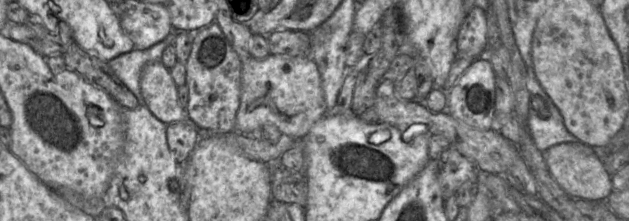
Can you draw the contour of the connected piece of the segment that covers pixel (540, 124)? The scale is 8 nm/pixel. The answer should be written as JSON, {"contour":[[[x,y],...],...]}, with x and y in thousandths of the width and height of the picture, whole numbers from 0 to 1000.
{"contour":[[[860,439],[873,498],[871,534],[860,534],[852,502],[843,489],[836,552],[836,579],[844,611],[851,661],[862,692],[871,670],[892,647],[925,647],[936,661],[933,643],[913,620],[900,579],[895,534],[879,462],[870,462]]]}

